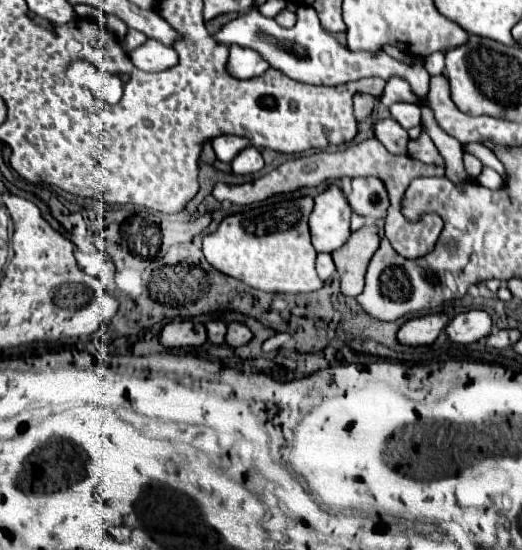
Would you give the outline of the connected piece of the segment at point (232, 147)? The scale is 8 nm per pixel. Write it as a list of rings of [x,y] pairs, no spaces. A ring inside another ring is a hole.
[[[217,136],[213,138],[213,150],[221,162],[231,162],[251,142],[243,136]]]

